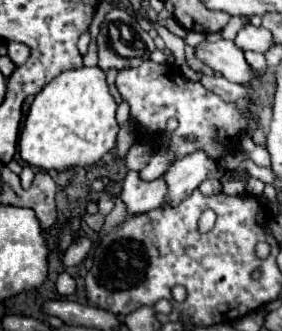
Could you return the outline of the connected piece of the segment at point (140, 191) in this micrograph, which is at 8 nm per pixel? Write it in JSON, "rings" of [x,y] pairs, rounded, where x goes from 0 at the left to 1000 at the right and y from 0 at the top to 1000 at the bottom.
{"rings":[[[457,517],[436,547],[429,601],[443,607],[457,650],[521,644],[578,619],[578,607],[592,601],[592,553],[578,529],[550,547],[507,547],[486,517]]]}

